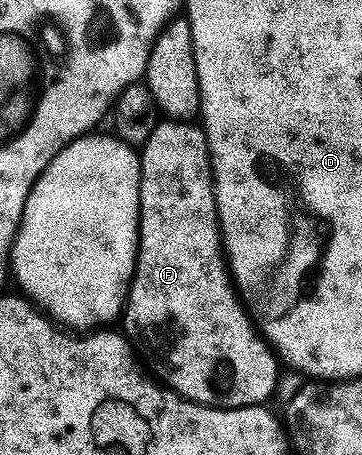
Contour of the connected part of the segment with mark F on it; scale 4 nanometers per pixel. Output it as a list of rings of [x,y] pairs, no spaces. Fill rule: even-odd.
[[[163,119],[141,145],[140,159],[138,263],[130,282],[128,316],[130,312],[130,324],[142,339],[145,363],[150,363],[154,367],[153,375],[183,400],[208,404],[212,408],[265,405],[278,384],[280,361],[254,327],[228,275],[224,249],[219,243],[218,210],[214,206],[214,181],[210,175],[206,133],[194,122]]]

